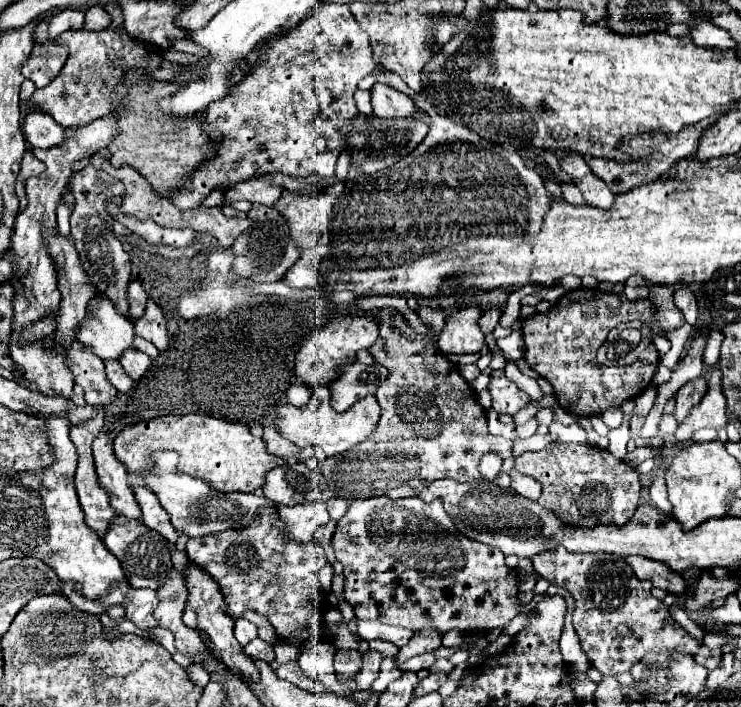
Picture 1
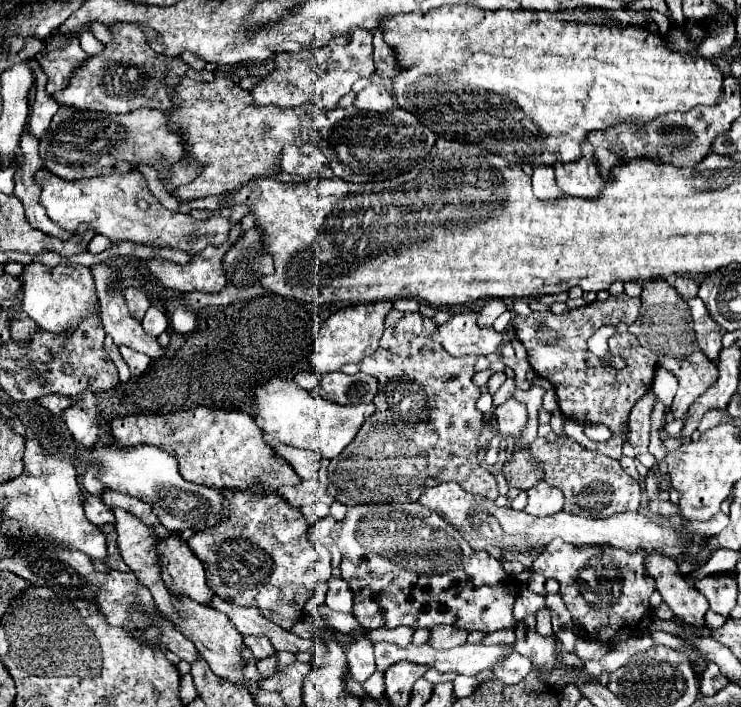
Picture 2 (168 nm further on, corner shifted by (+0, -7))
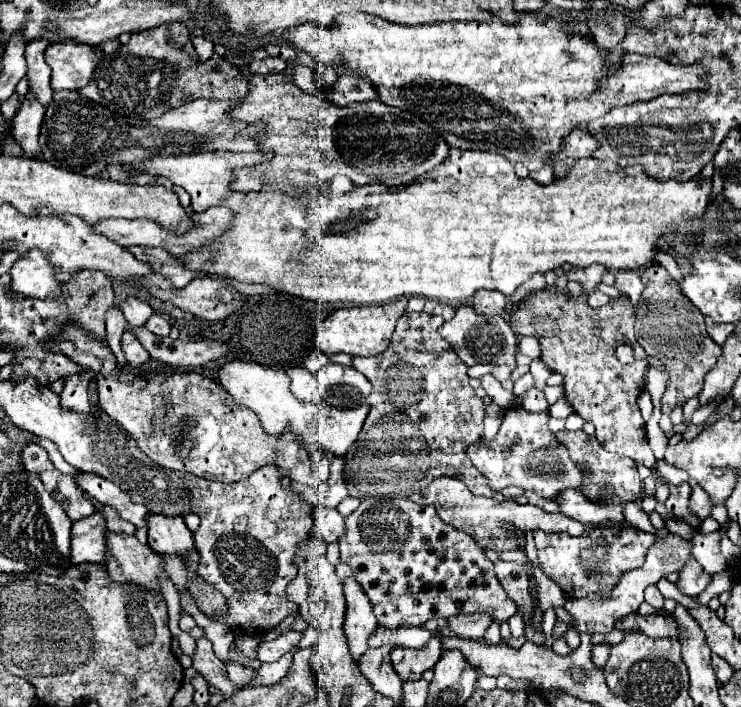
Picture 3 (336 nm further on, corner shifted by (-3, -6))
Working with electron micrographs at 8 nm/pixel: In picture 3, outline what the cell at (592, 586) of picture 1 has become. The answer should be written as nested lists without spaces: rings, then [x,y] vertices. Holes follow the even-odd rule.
[[[624,526],[624,528],[592,528],[582,532],[580,536],[570,536],[566,532],[542,532],[542,530],[534,530],[534,544],[538,550],[538,560],[540,560],[540,568],[542,572],[552,578],[566,594],[578,596],[578,594],[592,594],[592,592],[602,592],[608,594],[610,588],[614,588],[614,584],[618,584],[622,572],[634,570],[638,566],[644,564],[646,552],[652,546],[652,540],[656,540],[652,534],[636,530],[632,526]]]

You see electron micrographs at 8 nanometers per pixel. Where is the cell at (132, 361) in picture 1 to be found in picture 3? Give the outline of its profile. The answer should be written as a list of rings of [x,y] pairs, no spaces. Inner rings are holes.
[[[124,330],[124,334],[122,334],[122,350],[124,350],[126,360],[128,360],[130,366],[140,366],[140,364],[150,360],[144,346],[136,340],[136,336],[132,336],[132,330]]]

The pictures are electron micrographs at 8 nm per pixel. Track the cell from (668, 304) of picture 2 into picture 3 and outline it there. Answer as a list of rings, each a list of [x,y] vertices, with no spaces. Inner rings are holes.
[[[662,266],[646,268],[642,274],[642,282],[644,282],[644,292],[638,302],[638,314],[634,326],[636,340],[648,356],[662,360],[666,372],[670,374],[670,386],[662,398],[662,414],[670,414],[676,406],[700,394],[704,376],[708,374],[708,370],[714,368],[722,348],[708,336],[704,326],[704,316],[680,292],[678,284],[670,278],[670,274]]]

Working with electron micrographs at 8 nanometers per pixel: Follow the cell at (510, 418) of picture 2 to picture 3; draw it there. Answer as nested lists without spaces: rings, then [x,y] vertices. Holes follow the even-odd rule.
[[[508,408],[504,418],[502,418],[502,426],[498,430],[498,434],[494,436],[494,440],[480,440],[472,446],[466,448],[468,458],[472,460],[472,464],[478,468],[480,474],[484,474],[490,482],[492,492],[502,492],[508,486],[520,486],[524,490],[532,490],[542,498],[554,498],[560,492],[568,490],[568,488],[582,488],[582,472],[576,468],[576,462],[570,458],[568,448],[564,448],[558,440],[556,434],[548,428],[548,420],[550,414],[548,412],[526,412],[522,408]]]

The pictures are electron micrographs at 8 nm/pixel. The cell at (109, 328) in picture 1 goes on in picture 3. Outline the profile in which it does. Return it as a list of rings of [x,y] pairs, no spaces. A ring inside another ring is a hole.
[[[36,248],[20,256],[8,274],[12,278],[10,286],[16,294],[40,300],[48,296],[60,296],[60,282],[54,278],[56,270]]]

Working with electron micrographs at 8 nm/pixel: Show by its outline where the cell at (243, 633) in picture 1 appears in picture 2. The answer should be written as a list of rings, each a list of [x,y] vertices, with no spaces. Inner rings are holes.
[[[247,635],[243,641],[245,641],[245,645],[253,651],[253,655],[255,655],[257,659],[265,659],[265,657],[269,657],[269,655],[273,653],[273,645],[269,643],[269,639],[267,639],[267,637]]]

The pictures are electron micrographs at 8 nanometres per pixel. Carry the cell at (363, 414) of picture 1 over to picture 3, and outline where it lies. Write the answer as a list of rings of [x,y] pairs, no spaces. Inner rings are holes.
[[[232,360],[228,366],[220,368],[218,382],[232,396],[232,402],[236,406],[256,412],[256,416],[262,422],[262,428],[268,434],[292,432],[298,440],[316,442],[336,456],[346,454],[348,448],[356,442],[356,438],[362,430],[362,424],[368,416],[368,410],[370,410],[368,404],[354,408],[354,410],[338,410],[338,408],[332,408],[326,404],[322,404],[318,408],[316,404],[302,402],[290,392],[290,380],[284,370],[264,368],[262,364],[256,364],[256,362]]]

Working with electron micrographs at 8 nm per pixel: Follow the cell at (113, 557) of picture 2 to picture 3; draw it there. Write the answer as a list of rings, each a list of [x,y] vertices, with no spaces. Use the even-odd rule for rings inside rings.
[[[94,512],[92,516],[74,522],[70,536],[70,560],[72,564],[82,564],[82,562],[92,562],[92,564],[102,564],[106,562],[106,538],[104,538],[104,528],[106,520],[102,512]]]

